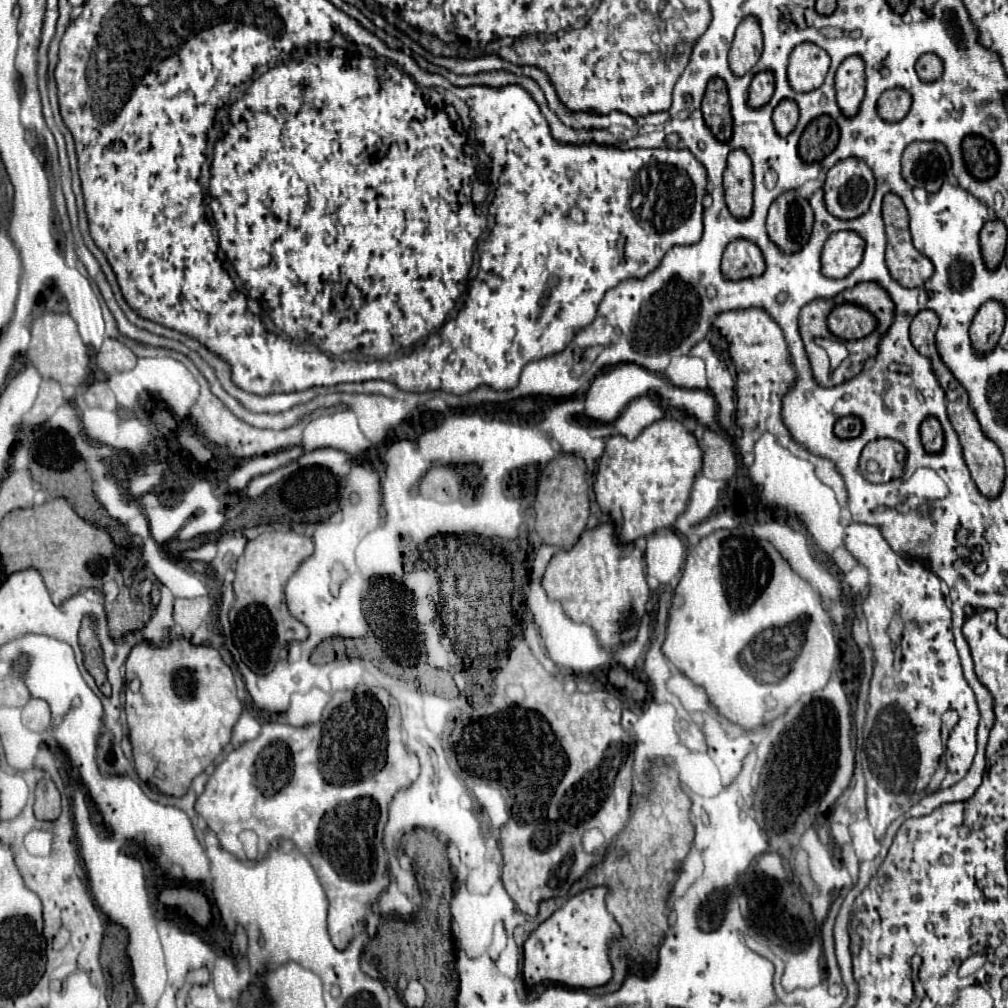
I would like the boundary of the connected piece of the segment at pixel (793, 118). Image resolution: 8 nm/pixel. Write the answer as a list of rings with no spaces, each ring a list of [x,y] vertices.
[[[783,100],[773,112],[773,124],[779,136],[787,136],[799,122],[799,108],[791,100]]]

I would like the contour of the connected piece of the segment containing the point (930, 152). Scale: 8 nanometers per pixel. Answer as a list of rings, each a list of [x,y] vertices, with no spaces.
[[[911,142],[903,152],[903,178],[909,186],[937,192],[951,170],[951,158],[943,144]]]

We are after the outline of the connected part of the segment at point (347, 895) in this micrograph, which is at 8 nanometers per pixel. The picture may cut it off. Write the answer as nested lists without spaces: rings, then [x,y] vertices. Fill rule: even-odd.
[[[361,686],[357,690],[335,692],[329,700],[323,720],[307,728],[267,722],[261,734],[239,746],[209,776],[205,792],[195,810],[215,832],[221,848],[245,860],[239,834],[253,830],[259,836],[261,856],[275,840],[291,840],[315,868],[329,900],[329,936],[337,950],[345,950],[355,934],[361,932],[359,920],[367,916],[373,902],[391,882],[385,848],[381,844],[387,824],[387,808],[393,796],[409,788],[419,776],[419,762],[401,742],[399,706],[383,688]]]

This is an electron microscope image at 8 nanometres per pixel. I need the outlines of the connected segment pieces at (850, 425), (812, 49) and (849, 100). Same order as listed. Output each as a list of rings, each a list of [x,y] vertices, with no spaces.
[[[845,416],[845,418],[839,418],[837,424],[835,424],[835,436],[839,438],[857,438],[863,430],[863,424],[859,418],[855,416]]]
[[[811,42],[799,44],[789,56],[789,70],[787,70],[789,86],[795,92],[817,90],[825,80],[829,64],[831,64],[829,56],[823,48]]]
[[[849,56],[835,74],[837,104],[843,116],[853,118],[859,112],[865,94],[865,64],[859,56]]]

